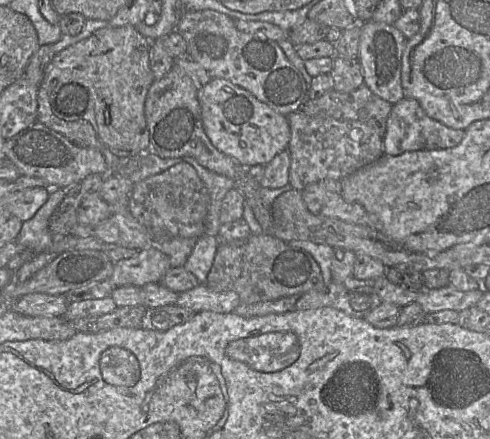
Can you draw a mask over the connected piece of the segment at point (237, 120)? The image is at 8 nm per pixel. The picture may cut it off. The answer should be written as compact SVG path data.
M213 78L198 90L204 131L212 144L248 168L268 164L290 141L288 117L227 79Z

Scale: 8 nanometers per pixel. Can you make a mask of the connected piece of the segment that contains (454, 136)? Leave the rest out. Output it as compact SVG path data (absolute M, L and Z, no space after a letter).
M404 97L395 103L388 116L386 132L383 137L384 155L397 156L411 150L435 150L457 146L464 138L465 130L450 128L430 118L411 97Z

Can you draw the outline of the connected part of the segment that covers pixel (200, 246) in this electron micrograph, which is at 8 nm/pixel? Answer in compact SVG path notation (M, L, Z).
M203 234L197 239L190 256L183 265L197 278L199 284L204 284L207 280L219 243L218 235Z

